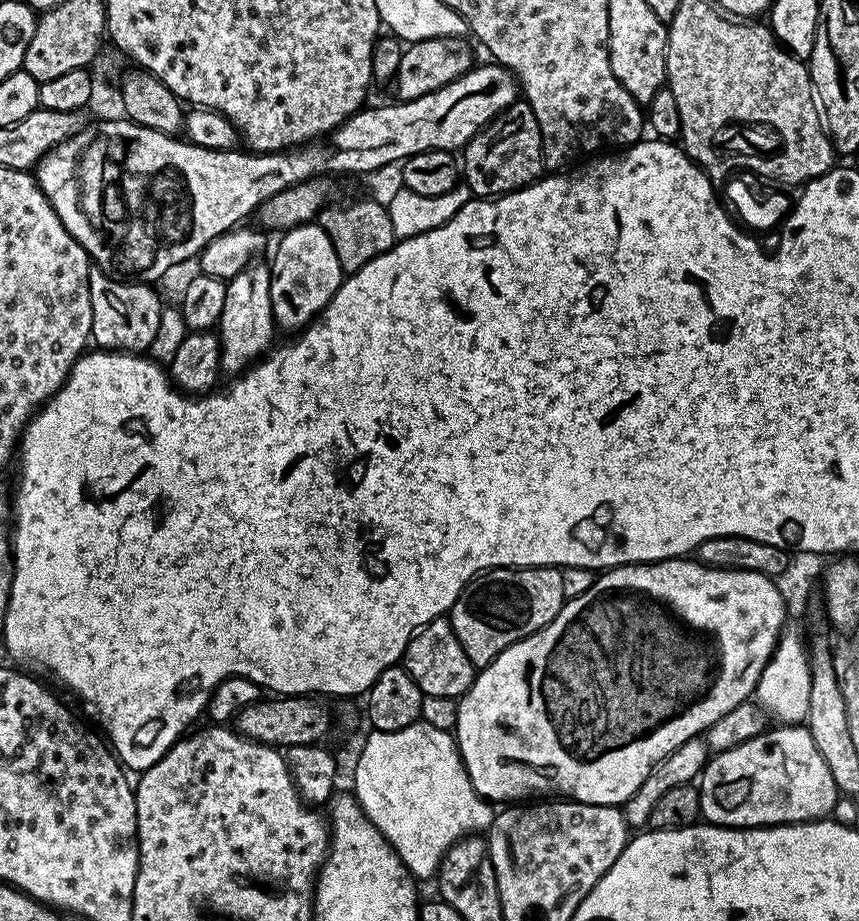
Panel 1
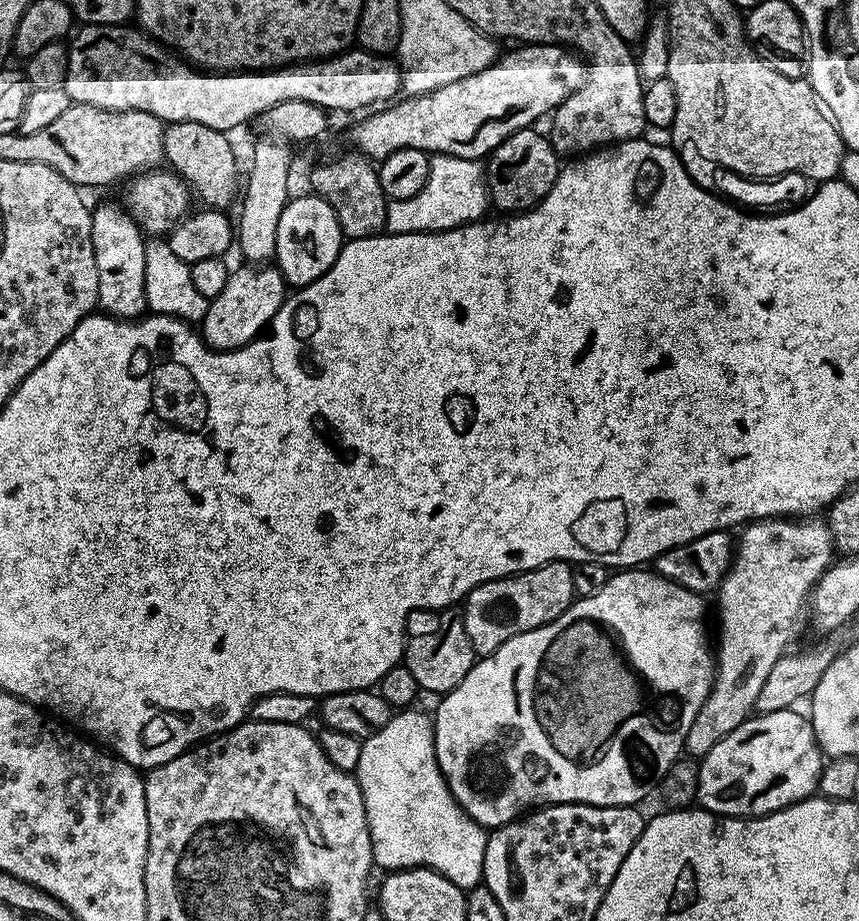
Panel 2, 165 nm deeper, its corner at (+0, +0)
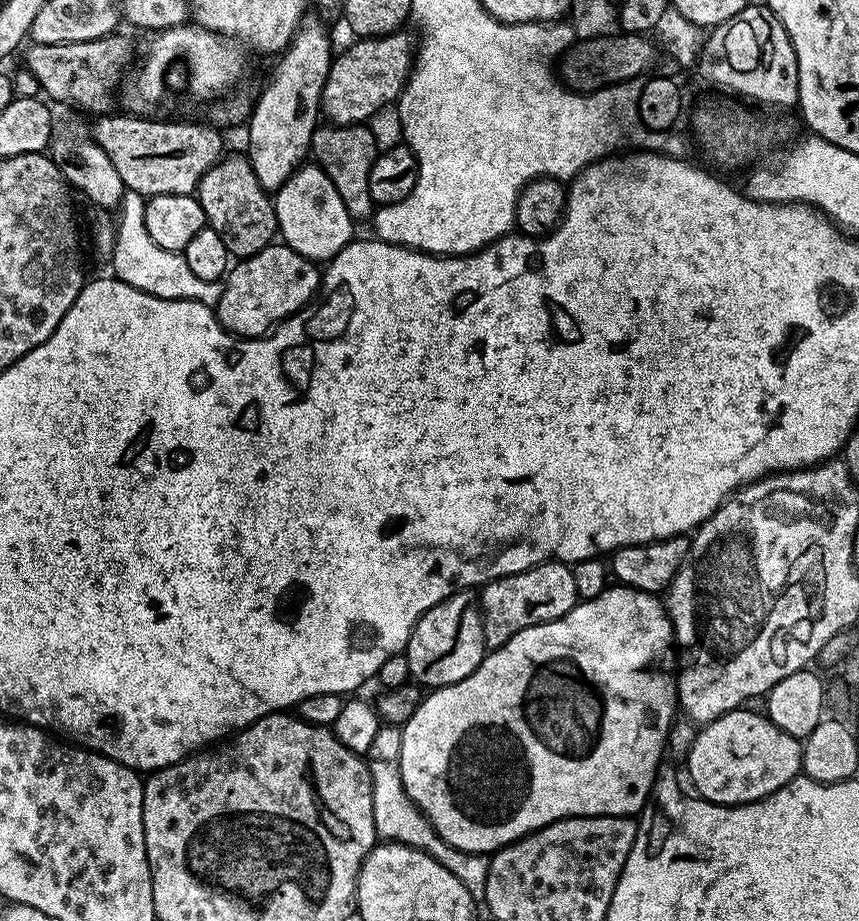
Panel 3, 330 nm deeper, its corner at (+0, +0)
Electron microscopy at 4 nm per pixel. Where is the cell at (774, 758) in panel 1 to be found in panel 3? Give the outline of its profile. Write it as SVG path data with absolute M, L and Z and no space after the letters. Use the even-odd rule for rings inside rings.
M741 706L734 712L722 714L714 722L703 725L697 731L690 754L686 758L688 776L692 779L695 795L702 800L709 800L715 804L749 804L755 800L766 798L774 794L786 782L795 776L801 775L802 754L804 753L801 741L797 737L786 734L774 722L770 722L767 715L756 712L747 712L747 707Z

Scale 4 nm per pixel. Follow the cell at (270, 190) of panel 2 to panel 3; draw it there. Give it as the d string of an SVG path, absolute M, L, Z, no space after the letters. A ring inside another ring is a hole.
M312 19L301 20L288 47L279 53L277 60L280 61L276 64L272 81L261 90L260 97L250 108L246 155L254 166L254 174L258 174L258 182L262 182L269 194L275 193L275 188L276 191L283 189L296 169L309 159L312 135L322 116L320 95L334 51L323 22Z

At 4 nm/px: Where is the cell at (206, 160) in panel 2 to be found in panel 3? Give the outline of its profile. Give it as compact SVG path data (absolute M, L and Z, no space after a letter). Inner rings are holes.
M225 155L202 177L194 193L200 201L207 227L218 234L229 257L243 258L258 254L278 236L278 208L272 205L273 197L258 182L254 166L247 155Z

